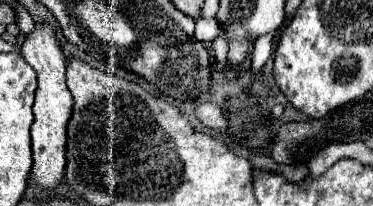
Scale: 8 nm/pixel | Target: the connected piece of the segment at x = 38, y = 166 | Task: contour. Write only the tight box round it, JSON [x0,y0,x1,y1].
[21,24,73,188]

